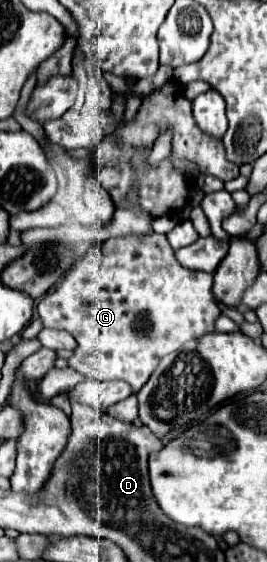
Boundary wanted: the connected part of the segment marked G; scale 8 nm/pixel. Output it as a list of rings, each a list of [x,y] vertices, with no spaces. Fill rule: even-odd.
[[[127,235],[121,239],[107,239],[87,257],[75,259],[61,285],[39,301],[37,311],[45,327],[65,329],[77,339],[77,353],[69,359],[69,367],[97,381],[125,381],[133,387],[133,393],[137,393],[167,353],[177,351],[185,341],[215,331],[215,321],[221,311],[213,301],[211,285],[213,273],[189,271],[177,263],[175,251],[169,247],[165,235]]]

